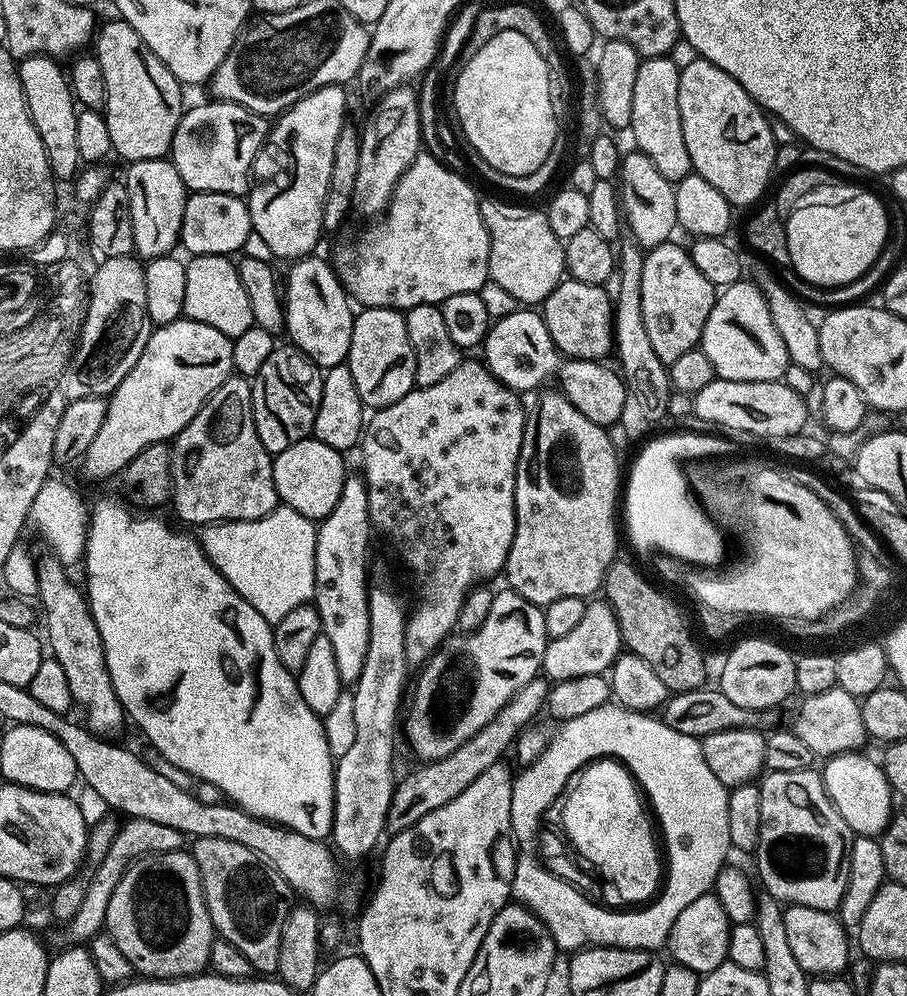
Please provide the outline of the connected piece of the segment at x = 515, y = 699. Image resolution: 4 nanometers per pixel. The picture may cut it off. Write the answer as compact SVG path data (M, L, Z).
M544 678L527 682L526 686L522 686L512 695L506 702L506 706L500 708L497 716L478 735L467 741L469 744L462 746L460 744L454 752L445 755L443 757L445 760L438 761L433 768L428 764L420 764L409 776L402 777L401 775L393 790L387 831L392 834L406 831L410 826L414 826L414 822L418 822L418 818L426 818L426 814L430 814L430 810L438 810L438 806L454 799L463 788L470 786L470 782L474 782L474 778L478 778L478 774L482 774L482 770L501 763L503 756L500 755L515 742L516 735L539 712L545 711L549 687L549 681Z

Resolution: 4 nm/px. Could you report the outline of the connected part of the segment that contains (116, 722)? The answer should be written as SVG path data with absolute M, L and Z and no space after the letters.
M48 558L36 564L37 592L40 608L44 611L44 624L48 627L46 644L52 647L51 655L66 670L70 682L73 701L84 711L83 719L89 732L101 738L116 738L126 725L126 713L118 694L112 685L112 679L104 657L104 643L98 626L92 617L85 593L76 589L76 584L67 576L64 565L55 558Z

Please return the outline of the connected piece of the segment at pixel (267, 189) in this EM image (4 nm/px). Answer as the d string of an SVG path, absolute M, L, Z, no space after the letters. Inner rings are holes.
M331 84L312 91L306 98L300 99L294 106L275 119L269 134L255 156L250 173L250 187L246 198L251 214L253 231L265 239L266 246L275 259L282 258L295 262L311 255L323 233L324 206L329 190L330 171L333 169L334 149L338 134L343 132L346 121L346 91L341 85Z

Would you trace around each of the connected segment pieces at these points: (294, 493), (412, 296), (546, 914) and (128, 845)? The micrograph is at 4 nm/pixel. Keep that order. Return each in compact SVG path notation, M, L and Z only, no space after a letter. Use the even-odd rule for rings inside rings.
M314 438L302 439L286 450L275 453L272 473L279 503L285 508L293 508L307 520L313 522L323 520L330 514L330 510L334 510L342 494L346 477L344 459L341 453Z
M427 150L421 151L396 184L382 219L373 223L376 224L373 228L366 229L356 245L340 244L330 256L349 297L364 308L407 310L419 304L440 304L446 298L454 298L454 294L479 292L489 280L490 238L480 213L481 197L476 196L475 191L477 189L443 159L437 159Z
M609 702L601 708L590 710L590 714L582 714L573 720L563 721L559 725L560 732L556 733L550 745L542 754L524 771L518 772L512 781L511 812L513 821L526 820L528 831L534 831L544 813L559 796L567 785L565 777L571 772L572 767L584 760L584 756L596 756L596 752L620 752L636 772L640 772L640 780L648 784L648 792L652 792L652 800L656 800L656 809L660 816L664 816L664 828L668 828L668 844L671 857L671 877L668 880L668 892L665 892L660 904L651 908L649 912L636 912L636 916L611 916L608 912L600 912L589 901L576 896L570 888L560 888L560 896L556 896L556 884L563 884L555 871L540 864L532 856L521 855L514 879L510 883L511 897L533 913L547 926L548 932L555 940L557 949L579 950L589 946L597 948L643 948L645 950L660 950L667 945L668 935L674 926L674 918L694 902L694 898L709 895L716 883L716 876L720 869L725 867L724 860L730 853L730 822L728 821L728 794L718 778L714 778L714 770L706 766L703 743L695 736L678 734L670 726L666 726L663 719L643 712L629 712L615 703Z
M131 818L125 819L123 823L116 829L116 837L106 858L102 858L102 862L95 869L96 877L88 880L88 893L82 902L82 910L78 910L78 914L74 914L74 918L67 921L69 941L88 942L105 927L110 898L133 860L138 860L153 852L179 852L185 847L184 833L174 830L174 826L162 826L159 822L146 822Z

